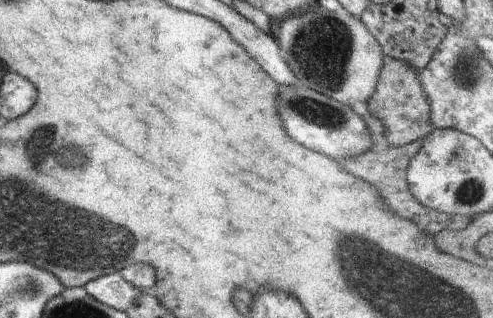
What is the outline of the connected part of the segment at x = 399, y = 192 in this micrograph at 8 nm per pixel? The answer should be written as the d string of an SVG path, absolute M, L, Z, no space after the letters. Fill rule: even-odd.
M367 113L362 116L366 122L368 131L371 133L371 148L363 153L361 156L355 158L347 158L340 162L343 168L348 170L354 175L362 175L368 183L372 183L380 197L386 201L386 205L400 217L404 219L410 219L414 221L416 225L420 225L424 231L428 231L430 235L432 233L438 233L440 229L464 229L468 225L468 217L462 217L462 215L444 215L444 213L438 213L438 211L432 211L432 209L426 209L424 205L418 205L408 189L408 183L406 183L406 169L408 169L408 163L412 161L412 157L418 153L418 149L422 147L422 141L414 141L410 145L398 147L390 145L388 142L388 135L382 122L374 117L372 114ZM386 137L386 139L384 139Z

